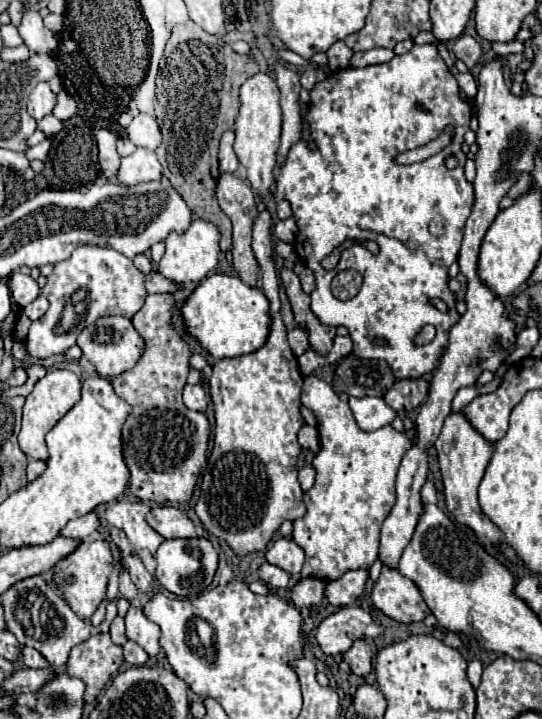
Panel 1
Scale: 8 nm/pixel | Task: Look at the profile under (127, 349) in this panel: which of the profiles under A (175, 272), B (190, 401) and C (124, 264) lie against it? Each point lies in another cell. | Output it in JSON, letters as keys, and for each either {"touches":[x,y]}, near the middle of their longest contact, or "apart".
{"A":"apart","B":"apart","C":{"touches":[100,318]}}

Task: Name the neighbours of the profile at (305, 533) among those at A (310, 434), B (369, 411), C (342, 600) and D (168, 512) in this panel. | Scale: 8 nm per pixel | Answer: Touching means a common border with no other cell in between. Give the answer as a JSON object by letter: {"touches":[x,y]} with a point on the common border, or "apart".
{"A":{"touches":[318,440]},"B":{"touches":[359,426]},"C":{"touches":[344,573]},"D":"apart"}

